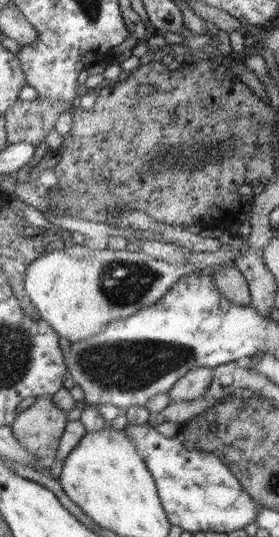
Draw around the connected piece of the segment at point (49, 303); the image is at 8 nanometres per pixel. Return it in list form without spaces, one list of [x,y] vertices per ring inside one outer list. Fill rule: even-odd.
[[[241,235],[229,237],[230,246],[224,246],[220,248],[218,251],[215,252],[196,252],[193,251],[190,255],[187,255],[187,259],[183,259],[181,263],[175,263],[172,265],[171,263],[158,261],[149,255],[146,255],[142,252],[130,252],[128,250],[112,250],[109,248],[103,250],[97,250],[89,248],[84,244],[75,244],[70,247],[64,246],[63,249],[55,248],[52,251],[46,252],[44,255],[38,256],[38,259],[35,259],[28,267],[25,273],[25,280],[24,280],[24,293],[28,294],[30,297],[30,301],[34,304],[34,307],[38,309],[39,316],[44,320],[47,321],[51,326],[52,329],[63,338],[66,338],[71,343],[78,343],[78,341],[82,341],[81,339],[86,339],[91,335],[96,335],[98,332],[101,332],[107,323],[113,322],[118,318],[125,318],[129,315],[134,315],[134,312],[141,310],[144,307],[148,307],[149,305],[155,304],[159,299],[162,299],[162,296],[171,289],[172,285],[178,281],[182,276],[188,276],[190,274],[196,274],[198,271],[202,269],[206,269],[207,267],[213,267],[218,265],[224,265],[229,263],[230,261],[236,260],[239,256],[239,251],[237,249],[241,249],[247,244],[247,238],[242,237]]]

